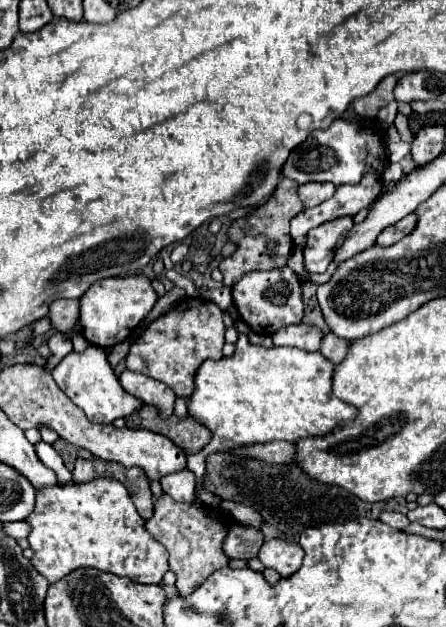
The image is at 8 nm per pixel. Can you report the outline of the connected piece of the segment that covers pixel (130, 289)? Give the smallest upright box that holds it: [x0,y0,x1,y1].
[80,275,158,347]

